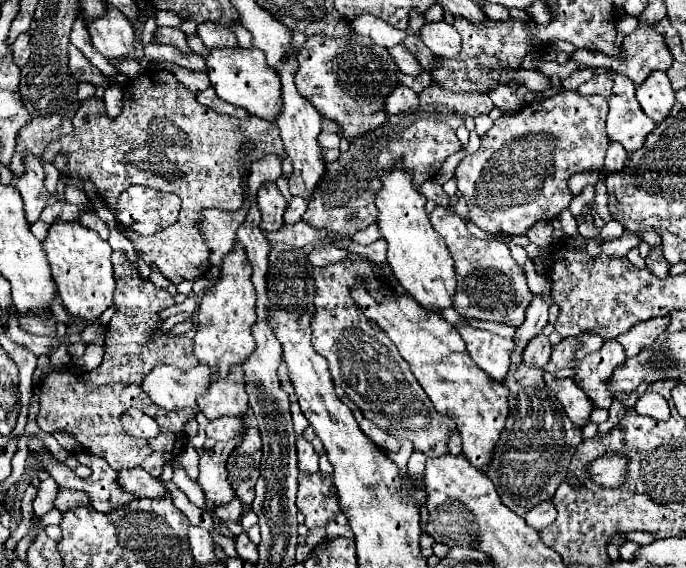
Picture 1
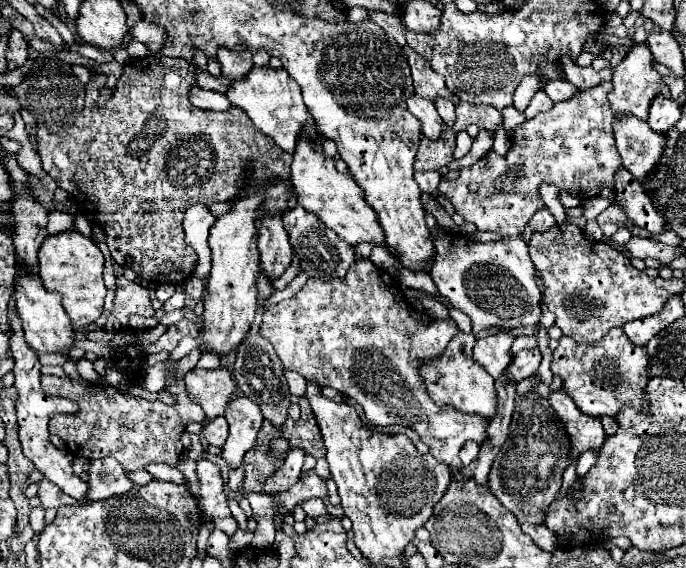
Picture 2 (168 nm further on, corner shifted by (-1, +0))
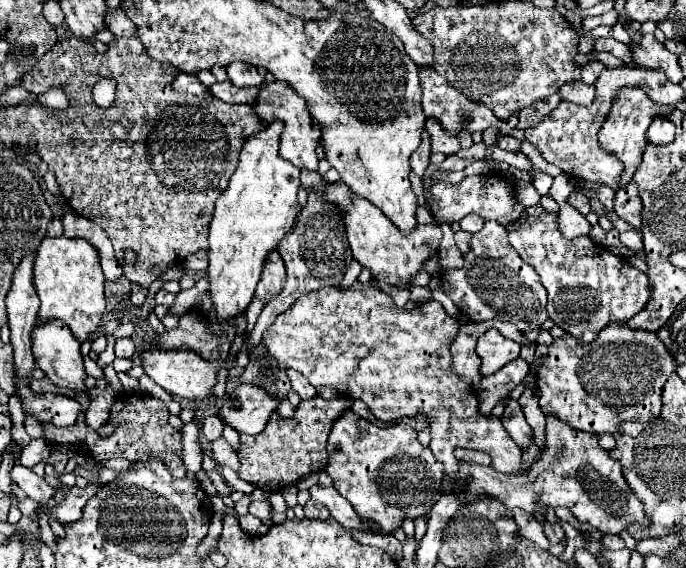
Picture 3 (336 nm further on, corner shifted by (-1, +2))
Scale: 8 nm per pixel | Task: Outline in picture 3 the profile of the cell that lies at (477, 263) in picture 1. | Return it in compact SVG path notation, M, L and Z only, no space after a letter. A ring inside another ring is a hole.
M498 222L486 224L484 228L472 238L470 252L466 254L466 262L462 268L444 270L442 272L442 290L454 300L458 310L462 310L474 322L486 320L504 320L518 326L518 330L540 330L544 320L548 318L546 312L546 290L538 278L538 272L526 264L520 254L508 242L508 232Z

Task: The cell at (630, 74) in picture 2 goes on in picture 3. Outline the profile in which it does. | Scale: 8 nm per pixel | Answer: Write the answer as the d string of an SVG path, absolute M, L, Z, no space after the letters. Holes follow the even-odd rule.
M624 86L614 94L612 108L610 108L602 128L600 128L598 138L600 138L600 144L604 146L604 150L616 154L624 162L624 172L620 176L618 188L632 180L632 174L634 174L636 166L640 164L640 154L644 152L644 146L646 146L646 130L652 124L652 118L658 116L658 114L666 114L666 112L668 112L666 106L660 106L660 104L652 102L648 98L648 94L638 86Z

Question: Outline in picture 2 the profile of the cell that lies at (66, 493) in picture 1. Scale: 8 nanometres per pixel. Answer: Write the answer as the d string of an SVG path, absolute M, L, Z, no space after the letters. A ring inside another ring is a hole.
M42 480L40 488L38 488L38 498L42 502L42 508L60 508L64 504L74 504L76 500L72 500L70 496L66 496L60 488L56 488L56 484Z

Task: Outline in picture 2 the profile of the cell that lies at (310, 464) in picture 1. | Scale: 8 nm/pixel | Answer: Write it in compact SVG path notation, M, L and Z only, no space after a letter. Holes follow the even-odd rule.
M310 470L308 474L300 476L300 480L288 492L280 494L280 504L284 508L288 508L288 512L292 512L304 500L310 500L310 498L326 498L326 496L328 496L326 482L322 478L318 478L314 470Z

